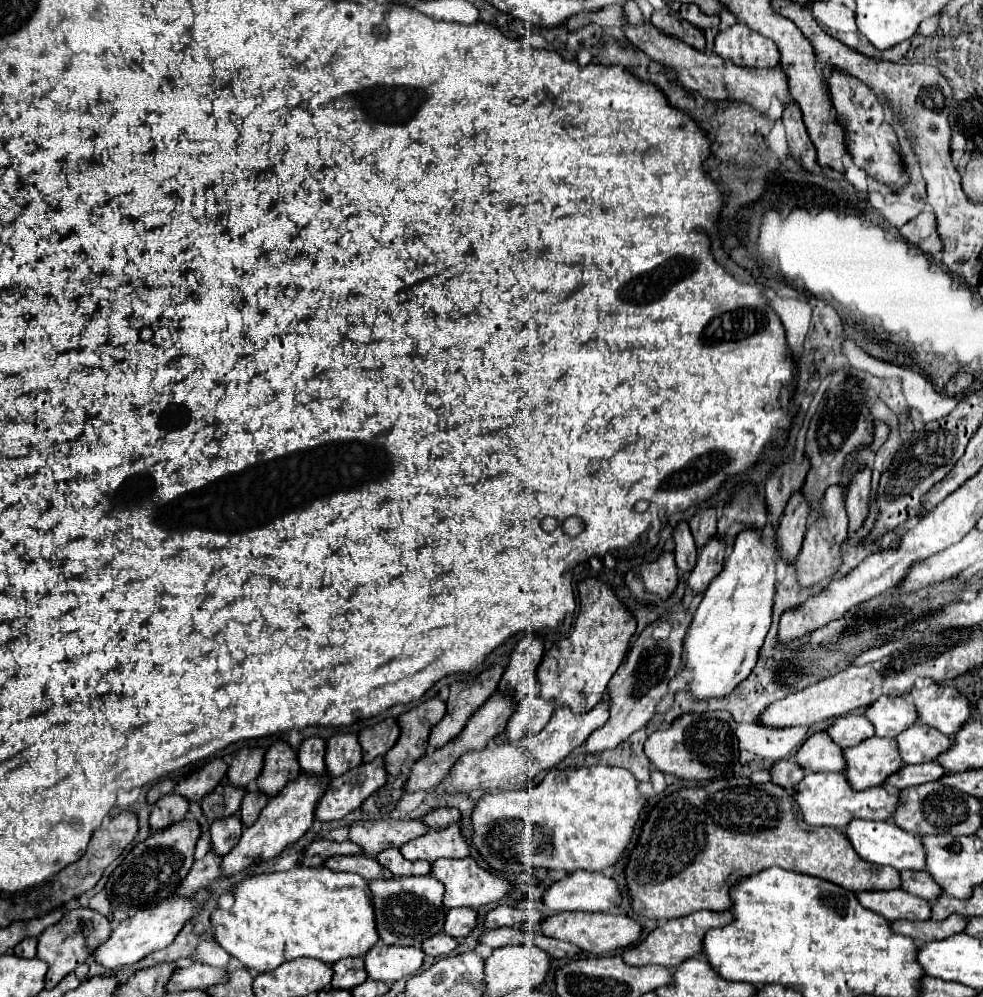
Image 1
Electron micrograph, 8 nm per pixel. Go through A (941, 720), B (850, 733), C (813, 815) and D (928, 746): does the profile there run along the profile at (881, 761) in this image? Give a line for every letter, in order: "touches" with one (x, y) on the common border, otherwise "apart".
A: apart
B: touches (860, 742)
C: touches (858, 789)
D: touches (899, 752)

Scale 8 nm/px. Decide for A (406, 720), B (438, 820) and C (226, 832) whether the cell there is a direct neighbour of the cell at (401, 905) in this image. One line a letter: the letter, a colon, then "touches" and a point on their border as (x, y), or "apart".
A: apart
B: apart
C: apart

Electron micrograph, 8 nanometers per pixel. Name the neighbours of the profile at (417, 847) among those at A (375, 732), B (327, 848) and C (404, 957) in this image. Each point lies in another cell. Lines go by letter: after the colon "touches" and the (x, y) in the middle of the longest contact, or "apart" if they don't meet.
A: apart
B: apart
C: apart

